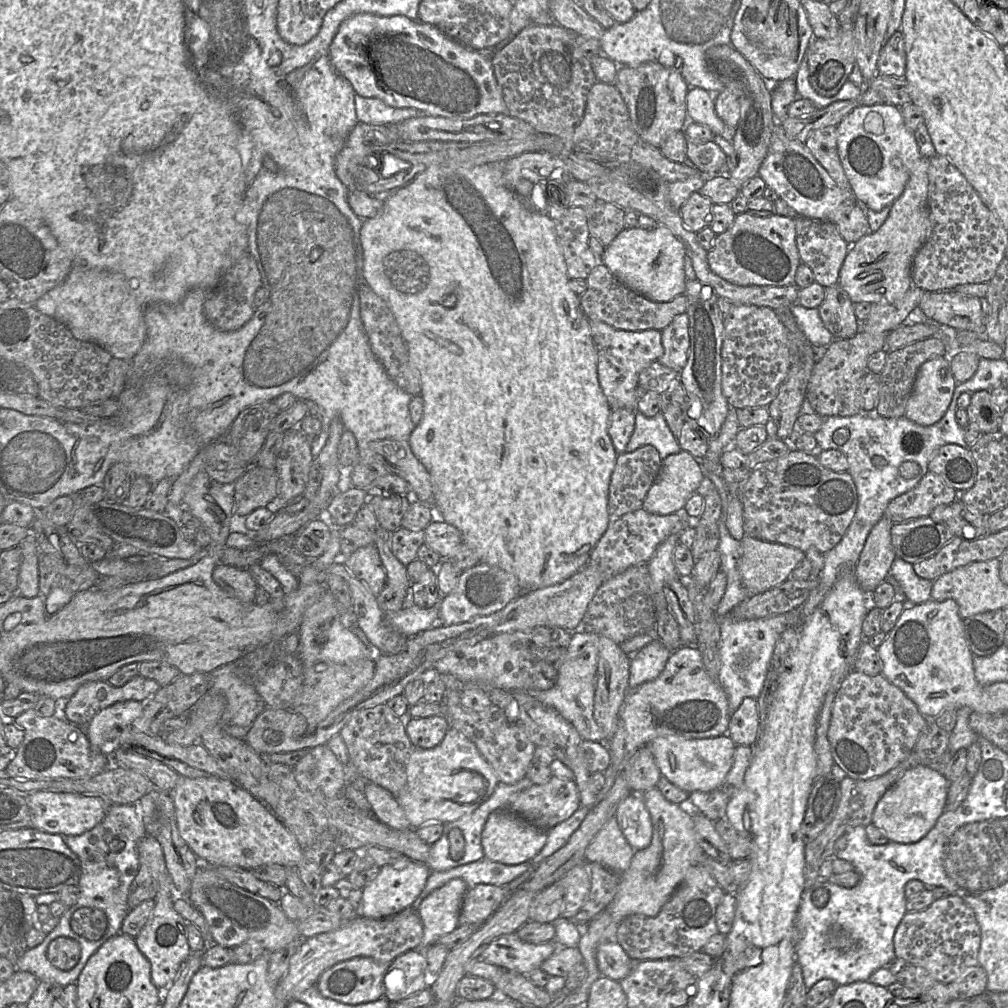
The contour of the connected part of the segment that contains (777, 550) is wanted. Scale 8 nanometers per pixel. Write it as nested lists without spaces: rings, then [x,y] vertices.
[[[746,535],[740,541],[740,548],[742,549],[742,555],[739,559],[739,571],[743,586],[749,597],[763,593],[785,582],[791,571],[805,558],[805,553],[797,548]]]

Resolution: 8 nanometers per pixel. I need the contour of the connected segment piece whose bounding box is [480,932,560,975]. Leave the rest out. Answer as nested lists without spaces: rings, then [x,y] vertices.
[[[510,933],[494,939],[480,955],[480,959],[509,970],[527,975],[552,956],[559,945],[555,941],[532,944]]]

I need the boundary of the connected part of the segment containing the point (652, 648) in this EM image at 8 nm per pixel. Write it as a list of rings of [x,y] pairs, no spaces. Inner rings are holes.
[[[655,638],[630,656],[629,689],[656,679],[663,671],[672,651]]]

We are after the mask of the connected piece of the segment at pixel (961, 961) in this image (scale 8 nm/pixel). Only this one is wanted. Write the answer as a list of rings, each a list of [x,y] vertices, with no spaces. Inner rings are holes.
[[[959,896],[934,900],[926,909],[907,912],[899,923],[893,946],[897,959],[923,967],[942,984],[949,984],[966,969],[979,965],[981,931],[972,908]]]

